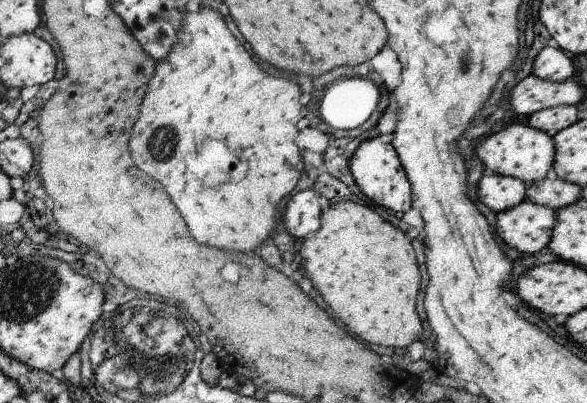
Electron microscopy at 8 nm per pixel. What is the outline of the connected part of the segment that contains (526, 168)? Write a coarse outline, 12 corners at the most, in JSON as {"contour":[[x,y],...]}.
{"contour":[[509,124],[477,146],[485,172],[527,185],[552,174],[554,137]]}

